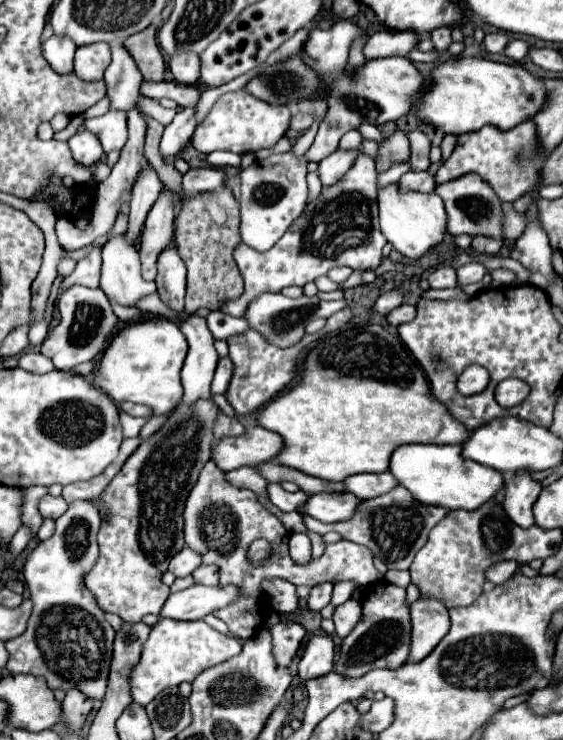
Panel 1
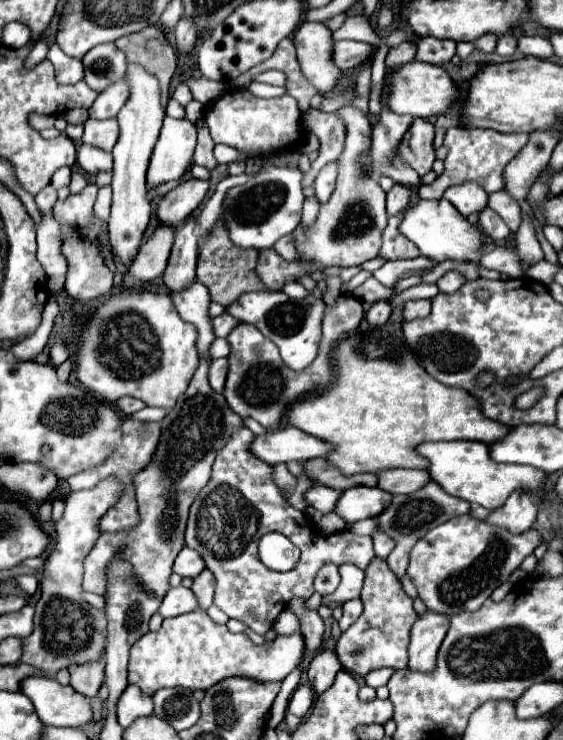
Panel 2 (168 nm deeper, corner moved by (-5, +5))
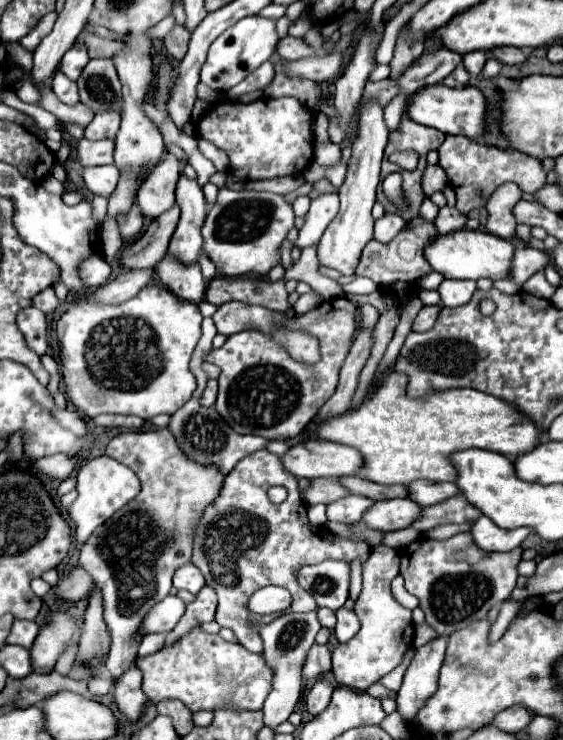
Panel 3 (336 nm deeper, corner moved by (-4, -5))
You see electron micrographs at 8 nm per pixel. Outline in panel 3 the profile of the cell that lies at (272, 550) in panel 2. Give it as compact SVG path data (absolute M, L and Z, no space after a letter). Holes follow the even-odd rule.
M324 560L314 566L302 566L296 578L318 606L338 610L348 600L348 574L348 562Z

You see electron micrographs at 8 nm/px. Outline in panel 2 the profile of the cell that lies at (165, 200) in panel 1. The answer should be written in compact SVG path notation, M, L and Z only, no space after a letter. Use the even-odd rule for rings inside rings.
M161 226L155 228L151 234L147 234L143 244L139 246L137 256L129 266L129 274L143 282L153 282L159 276L163 276L171 252L173 236L175 236L175 228L171 226Z

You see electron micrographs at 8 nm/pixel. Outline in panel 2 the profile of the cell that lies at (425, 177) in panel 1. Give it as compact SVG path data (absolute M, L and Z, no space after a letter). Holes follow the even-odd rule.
M395 184L389 192L387 192L387 214L395 216L397 212L401 212L407 206L411 192L409 188L403 188L401 184Z

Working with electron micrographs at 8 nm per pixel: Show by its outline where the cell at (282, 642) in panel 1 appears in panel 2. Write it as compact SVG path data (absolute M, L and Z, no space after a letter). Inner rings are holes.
M189 612L175 618L163 620L163 626L159 632L147 632L137 640L137 644L131 648L129 658L129 682L139 686L145 694L153 696L159 688L175 688L183 686L189 690L207 690L213 684L219 684L221 680L239 676L249 678L255 682L281 682L303 658L303 638L301 634L295 636L279 636L273 640L271 646L257 646L253 644L245 634L231 634L227 626L215 624L207 612Z

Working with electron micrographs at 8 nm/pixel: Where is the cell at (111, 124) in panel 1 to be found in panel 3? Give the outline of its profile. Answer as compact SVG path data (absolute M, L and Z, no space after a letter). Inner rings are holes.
M82 138L76 144L76 154L78 154L78 160L84 168L112 164L112 152L114 152L114 142L108 138L104 138L104 140Z

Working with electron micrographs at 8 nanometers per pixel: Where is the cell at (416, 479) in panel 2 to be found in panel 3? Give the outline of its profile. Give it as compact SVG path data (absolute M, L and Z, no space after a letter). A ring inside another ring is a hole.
M410 482L410 494L408 498L414 500L420 506L432 506L436 502L442 502L450 496L458 494L458 488L452 482Z

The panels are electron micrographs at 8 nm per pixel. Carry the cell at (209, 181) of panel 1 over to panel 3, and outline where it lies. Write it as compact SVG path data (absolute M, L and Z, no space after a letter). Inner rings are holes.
M172 206L164 214L152 220L148 230L142 234L140 240L126 246L122 252L122 264L126 268L152 268L156 266L168 250L170 236L178 226L178 206Z

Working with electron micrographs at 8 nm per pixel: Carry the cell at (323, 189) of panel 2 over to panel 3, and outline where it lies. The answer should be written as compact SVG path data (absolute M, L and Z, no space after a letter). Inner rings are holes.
M330 192L330 194L320 194L318 198L312 200L310 210L306 214L306 224L300 228L296 246L298 248L306 248L312 244L318 244L320 236L324 234L326 226L334 220L336 212L338 212L338 194Z

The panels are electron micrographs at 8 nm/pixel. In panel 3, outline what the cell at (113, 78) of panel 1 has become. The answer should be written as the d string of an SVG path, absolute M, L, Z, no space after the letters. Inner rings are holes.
M108 110L106 114L96 114L94 120L86 126L84 136L90 140L100 140L100 138L112 138L116 136L120 126L120 112Z

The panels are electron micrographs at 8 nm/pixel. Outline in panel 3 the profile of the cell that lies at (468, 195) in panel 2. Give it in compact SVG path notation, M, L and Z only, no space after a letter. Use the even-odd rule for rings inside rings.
M442 206L438 216L436 216L436 220L434 220L434 226L438 228L438 232L448 234L452 230L462 230L466 226L466 220L468 220L468 216L460 214L456 208Z

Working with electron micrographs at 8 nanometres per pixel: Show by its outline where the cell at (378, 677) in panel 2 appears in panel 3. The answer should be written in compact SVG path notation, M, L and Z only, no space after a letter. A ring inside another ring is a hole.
M410 648L410 652L406 654L406 658L404 658L404 662L398 666L398 668L394 668L390 674L386 674L384 678L380 678L378 680L378 684L382 684L384 688L388 688L388 690L392 690L392 692L396 692L398 688L400 688L400 682L402 682L402 676L404 676L404 670L408 668L408 662L410 662L410 658L412 658L412 654L414 654L414 648Z

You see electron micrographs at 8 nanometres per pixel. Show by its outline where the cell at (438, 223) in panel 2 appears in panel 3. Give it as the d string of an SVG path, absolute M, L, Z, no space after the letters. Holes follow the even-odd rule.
M466 228L450 234L438 234L424 246L424 258L428 260L428 264L444 278L454 278L454 280L508 278L512 254L514 254L514 244L510 240L502 240L490 232L466 230Z

